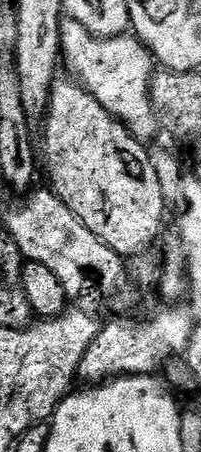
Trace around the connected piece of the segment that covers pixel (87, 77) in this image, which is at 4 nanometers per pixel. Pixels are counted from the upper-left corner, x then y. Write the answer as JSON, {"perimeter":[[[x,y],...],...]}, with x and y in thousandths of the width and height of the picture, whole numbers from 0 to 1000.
{"perimeter":[[[333,44],[299,55],[294,97],[308,135],[328,150],[353,153],[348,170],[453,206],[537,250],[592,263],[667,305],[736,310],[781,294],[781,272],[746,235],[761,122],[687,82],[483,84],[403,53]]]}

